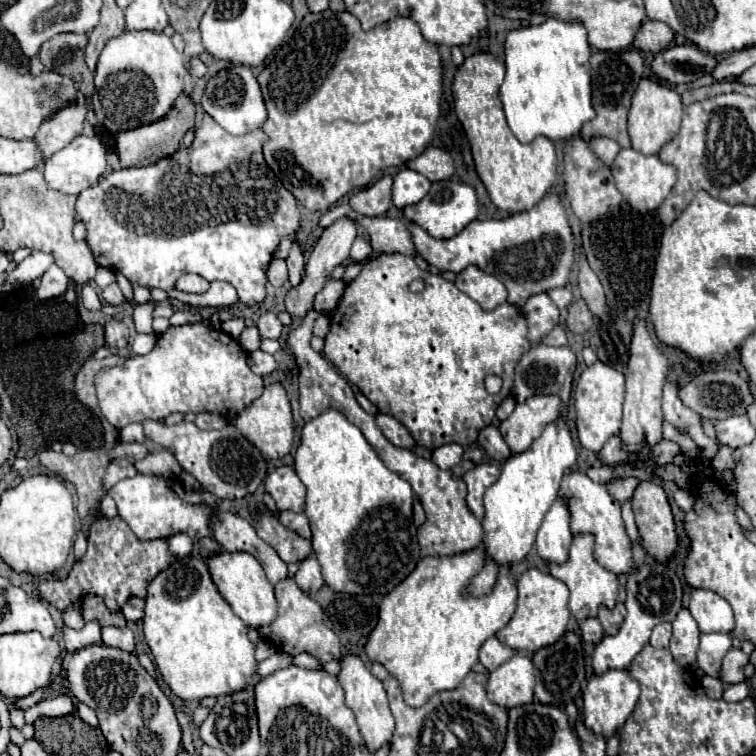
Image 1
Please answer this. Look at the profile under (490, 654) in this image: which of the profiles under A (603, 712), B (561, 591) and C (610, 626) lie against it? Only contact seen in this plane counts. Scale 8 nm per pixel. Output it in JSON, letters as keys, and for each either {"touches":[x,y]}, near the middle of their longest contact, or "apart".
{"A":"apart","B":{"touches":[503,643]},"C":"apart"}

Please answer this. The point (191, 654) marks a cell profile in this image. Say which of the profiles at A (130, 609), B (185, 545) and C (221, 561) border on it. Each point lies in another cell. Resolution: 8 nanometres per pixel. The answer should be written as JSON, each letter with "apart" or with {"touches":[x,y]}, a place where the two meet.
{"A":{"touches":[143,611]},"B":{"touches":[182,558]},"C":{"touches":[224,597]}}

